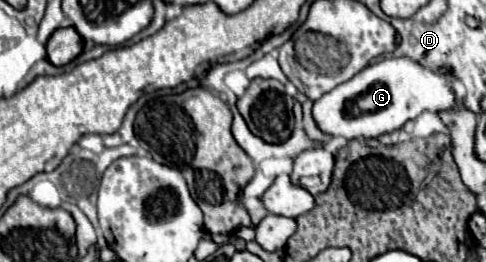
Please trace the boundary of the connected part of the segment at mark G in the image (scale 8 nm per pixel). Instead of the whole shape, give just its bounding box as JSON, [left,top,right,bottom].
[313,58,457,138]

